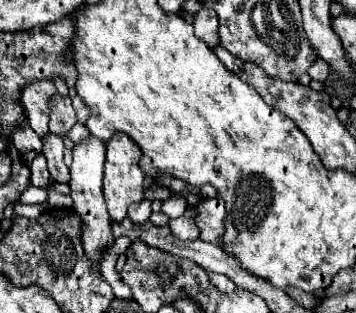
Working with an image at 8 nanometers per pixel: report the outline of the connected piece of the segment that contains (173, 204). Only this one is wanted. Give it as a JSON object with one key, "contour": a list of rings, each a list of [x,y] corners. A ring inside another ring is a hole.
{"contour":[[[172,197],[172,199],[166,199],[164,201],[164,205],[162,205],[162,213],[164,215],[168,215],[170,219],[176,219],[176,217],[180,217],[184,211],[186,211],[186,199],[184,197]]]}

